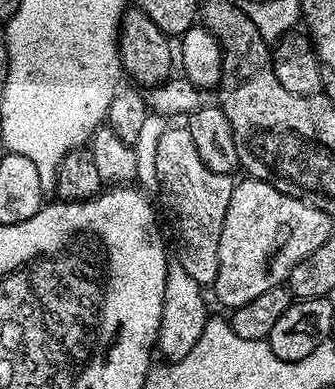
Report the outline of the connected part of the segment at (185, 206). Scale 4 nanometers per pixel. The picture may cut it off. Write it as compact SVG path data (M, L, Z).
M168 126L160 134L156 149L156 178L158 196L162 200L164 220L174 231L174 244L178 247L176 262L185 272L203 286L213 285L216 270L220 270L220 232L224 230L224 214L228 214L228 202L232 202L235 181L230 176L216 174L204 166L196 142L192 142L189 127Z

